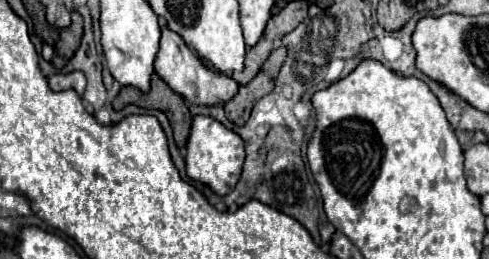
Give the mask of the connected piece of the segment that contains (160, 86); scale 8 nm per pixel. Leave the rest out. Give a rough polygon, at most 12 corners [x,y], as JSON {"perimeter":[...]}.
{"perimeter":[[156,73],[150,91],[126,85],[112,107],[136,103],[168,115],[174,139],[182,147],[192,115],[182,95]]}

